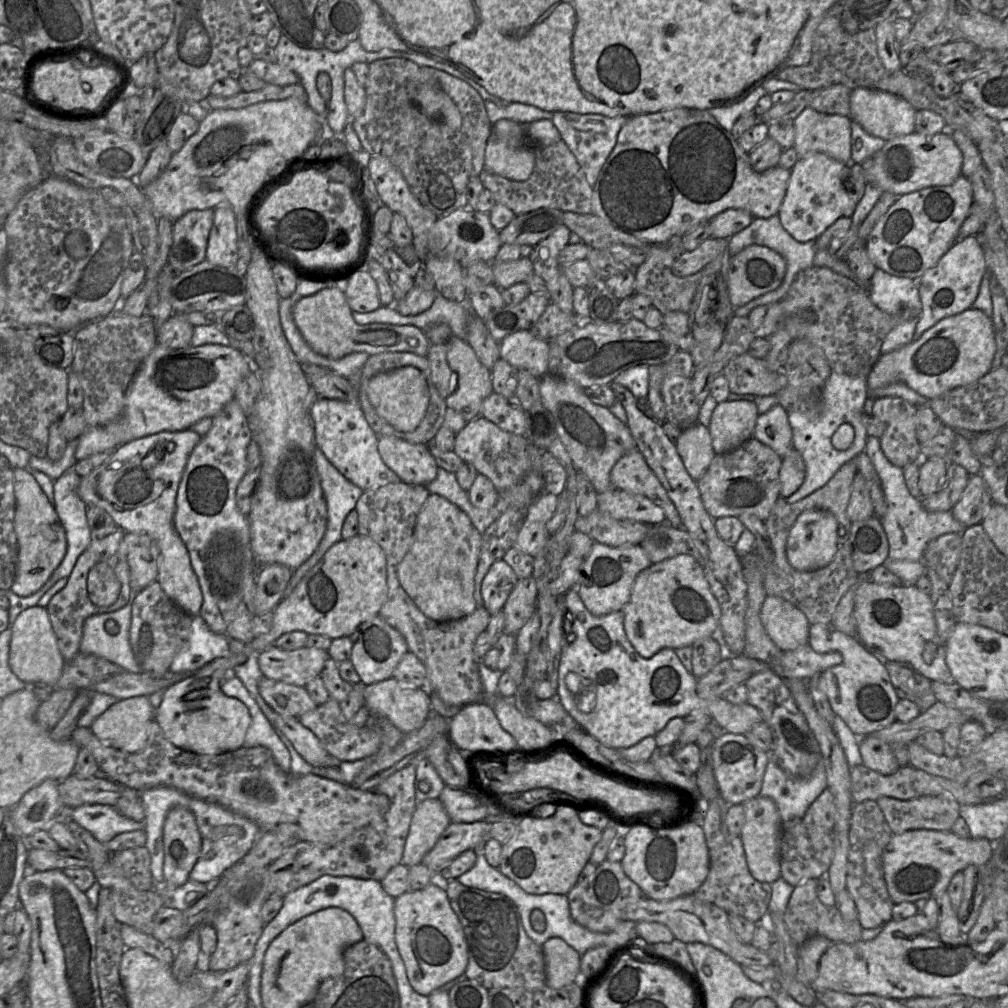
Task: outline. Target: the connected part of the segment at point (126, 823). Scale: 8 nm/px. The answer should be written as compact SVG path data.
M86 804L67 809L69 818L88 830L103 845L117 834L145 830L143 822L121 815L110 805Z

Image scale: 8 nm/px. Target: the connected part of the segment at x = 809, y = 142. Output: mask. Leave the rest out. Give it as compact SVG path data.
M807 106L793 120L793 148L799 159L814 153L824 153L851 167L852 119L829 115Z

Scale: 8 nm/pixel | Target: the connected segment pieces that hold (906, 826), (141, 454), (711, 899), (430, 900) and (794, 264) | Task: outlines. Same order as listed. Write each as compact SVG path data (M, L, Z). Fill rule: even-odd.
M951 794L909 800L881 796L876 802L895 835L914 829L950 831L960 816L960 804Z
M192 430L161 431L117 447L112 455L89 475L81 478L78 494L85 503L91 503L106 510L117 528L126 533L145 533L158 544L157 582L166 595L191 616L199 615L203 597L196 574L191 566L189 553L173 524L176 497L189 455L202 436Z
M727 834L723 845L711 853L708 875L693 895L701 901L722 908L728 914L740 915L756 923L766 919L765 914L771 898L771 884L753 878L747 866L740 836Z
M433 883L418 891L409 890L395 898L394 911L396 943L405 963L409 981L417 993L429 996L433 991L440 989L465 972L468 965L467 941L462 924L451 907L446 890Z
M778 215L771 216L769 218L754 218L749 226L742 231L736 233L728 239L728 247L730 256L734 256L744 248L750 245L760 245L770 248L780 254L786 262L785 276L779 285L779 287L771 292L761 295L747 304L738 307L734 310L733 315L740 317L748 317L751 310L757 306L770 305L780 301L787 293L796 275L809 267L813 266L813 260L817 252L815 241L809 241L801 243L796 241L782 226Z

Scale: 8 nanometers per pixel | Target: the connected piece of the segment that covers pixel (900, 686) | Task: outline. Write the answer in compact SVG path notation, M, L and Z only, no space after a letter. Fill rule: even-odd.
M886 661L884 665L899 699L914 702L921 713L936 702L930 679L902 662Z

